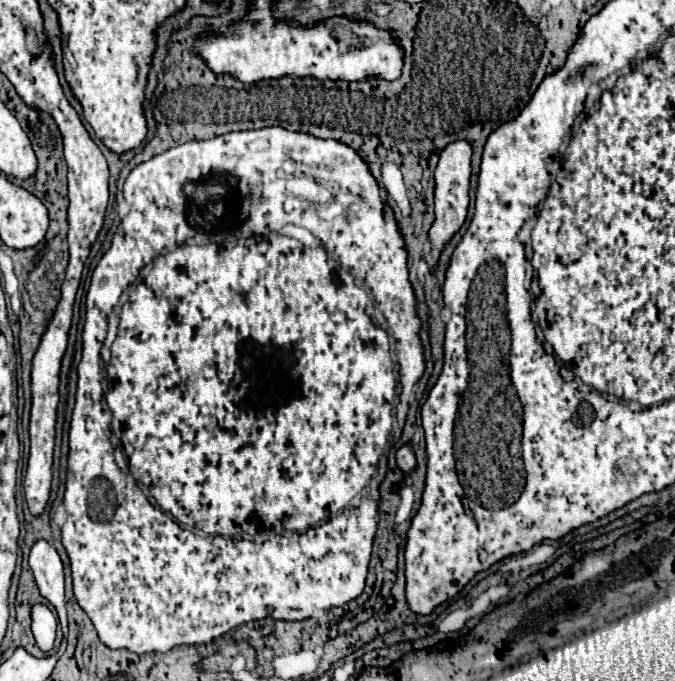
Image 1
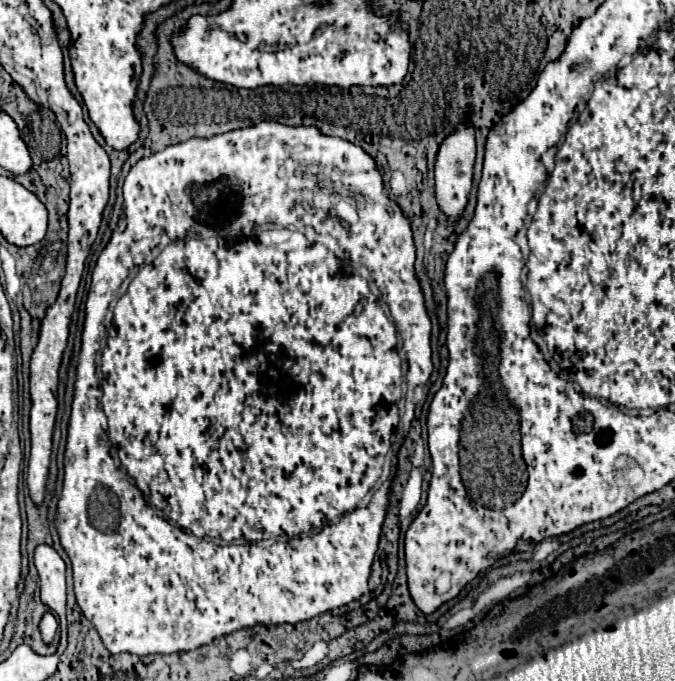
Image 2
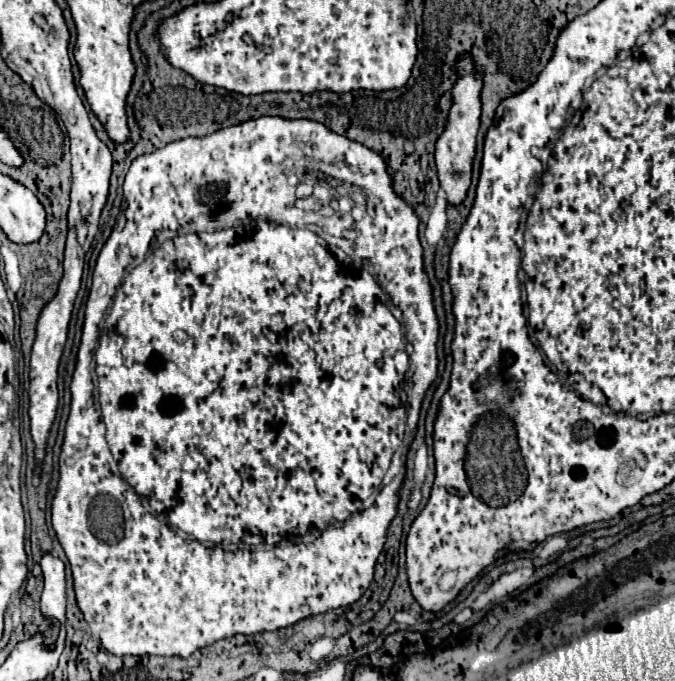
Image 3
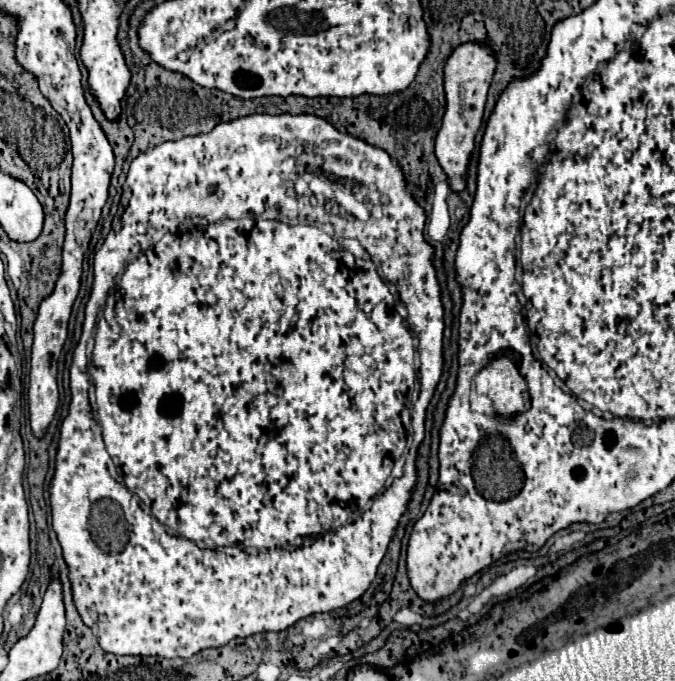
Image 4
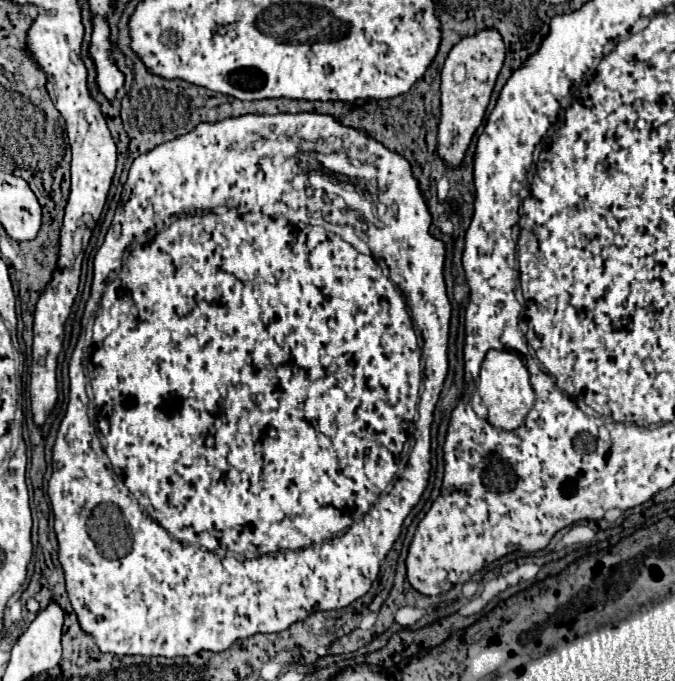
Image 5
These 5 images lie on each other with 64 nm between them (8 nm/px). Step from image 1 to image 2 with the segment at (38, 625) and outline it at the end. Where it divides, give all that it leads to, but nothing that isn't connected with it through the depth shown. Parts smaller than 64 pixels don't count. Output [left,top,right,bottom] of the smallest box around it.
[40,614,58,644]

